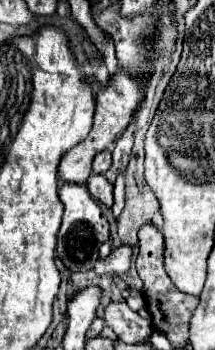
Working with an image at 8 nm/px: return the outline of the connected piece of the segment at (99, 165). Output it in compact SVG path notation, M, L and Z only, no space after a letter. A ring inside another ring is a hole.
M109 150L99 152L93 160L93 172L95 174L105 174L109 170L109 166L111 166L111 152Z

